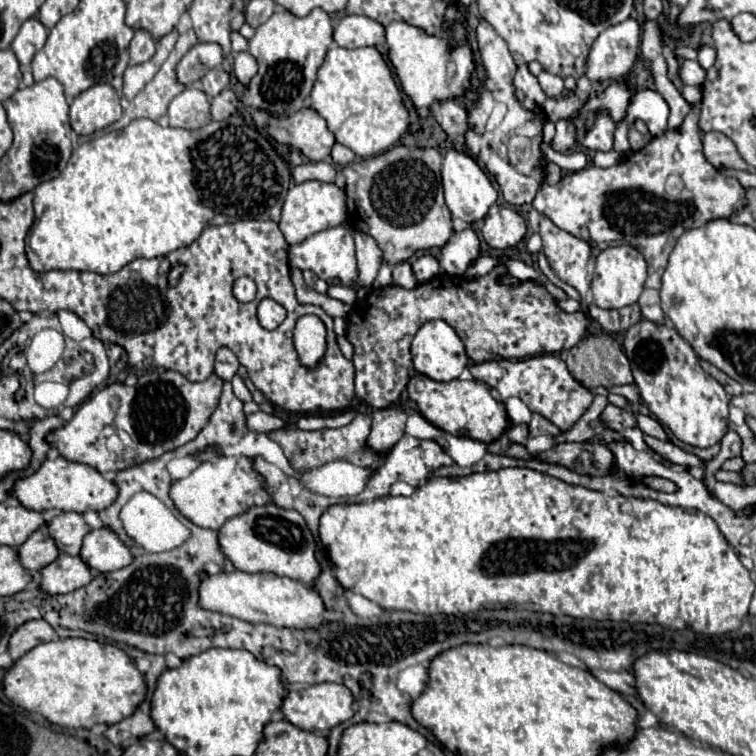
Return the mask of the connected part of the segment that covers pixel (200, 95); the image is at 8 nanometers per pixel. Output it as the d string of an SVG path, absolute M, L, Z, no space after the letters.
M186 88L168 106L170 126L196 130L206 126L210 118L210 102L202 90Z

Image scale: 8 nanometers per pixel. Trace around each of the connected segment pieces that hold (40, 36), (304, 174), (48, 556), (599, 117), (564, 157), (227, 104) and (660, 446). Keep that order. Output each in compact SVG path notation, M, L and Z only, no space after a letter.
M38 18L26 20L12 42L12 50L18 62L22 66L30 66L34 54L46 44L46 38L48 38L48 30L44 28L44 24Z
M304 162L304 164L292 168L292 180L296 184L306 182L306 180L334 182L334 178L336 178L336 168L328 162Z
M44 528L32 532L32 536L24 544L20 544L16 552L20 564L28 572L36 572L38 568L42 568L42 564L50 564L50 560L56 560L60 554L58 548L54 548L54 540L46 536Z
M598 112L594 118L594 124L588 128L582 144L588 150L612 150L614 144L614 120L610 118L608 112Z
M542 144L542 154L546 160L550 162L556 162L562 170L566 172L576 172L576 170L582 170L586 168L586 154L582 152L574 152L574 154L562 154L562 152L556 152L552 150L548 144Z
M228 88L228 90L220 92L216 98L212 98L212 118L214 120L228 118L236 110L236 104L238 104L238 98L236 98L234 90Z
M644 434L644 442L646 442L652 450L656 450L658 454L662 454L662 458L670 460L672 464L686 466L686 468L688 468L688 466L698 466L698 468L704 468L704 466L706 466L706 464L704 464L702 460L698 460L694 454L684 452L682 448L674 446L672 442L662 442L662 440L652 438L652 436L646 436L646 434Z

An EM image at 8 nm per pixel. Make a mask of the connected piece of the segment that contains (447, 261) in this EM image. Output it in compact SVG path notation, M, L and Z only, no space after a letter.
M464 228L462 232L456 232L446 246L440 248L438 252L438 262L440 270L450 274L450 276L462 276L470 262L480 256L480 240L474 234L472 228Z

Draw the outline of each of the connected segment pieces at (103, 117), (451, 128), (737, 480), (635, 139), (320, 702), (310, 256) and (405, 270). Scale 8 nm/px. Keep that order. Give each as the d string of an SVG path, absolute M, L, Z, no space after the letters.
M94 84L70 104L70 126L76 134L90 136L122 116L120 98L110 84Z
M448 98L438 104L438 124L442 130L452 138L462 138L468 130L468 118L466 118L466 108L458 104L456 100Z
M718 470L716 480L722 480L722 482L730 482L730 484L744 486L744 478L742 478L742 474L740 474L740 472L724 472L724 470Z
M630 128L630 134L628 134L628 138L630 138L630 146L632 146L632 150L638 150L638 148L644 148L648 142L650 142L650 134L640 134L636 128Z
M324 682L324 684L314 684L310 688L298 690L298 692L286 692L284 698L282 698L280 710L284 714L284 720L288 720L290 724L294 724L302 730L318 728L320 732L328 732L330 728L348 720L354 714L352 708L350 708L352 702L354 702L354 696L346 686Z
M344 224L336 228L326 228L306 238L304 242L290 246L288 258L290 258L292 268L312 270L318 278L326 280L328 284L344 284L344 286L356 288L354 276L358 276L358 272L356 272L356 256L354 256L354 238L352 238L352 230Z
M408 262L396 264L396 266L392 268L392 278L394 278L396 284L400 284L400 286L404 286L404 288L414 288L414 286L418 284L416 278L414 278L414 274L412 274L412 268L410 268Z

